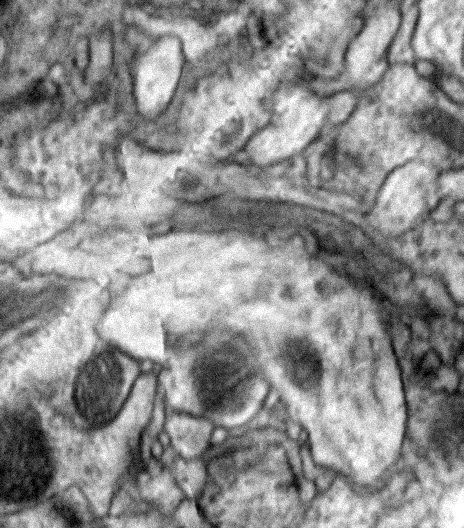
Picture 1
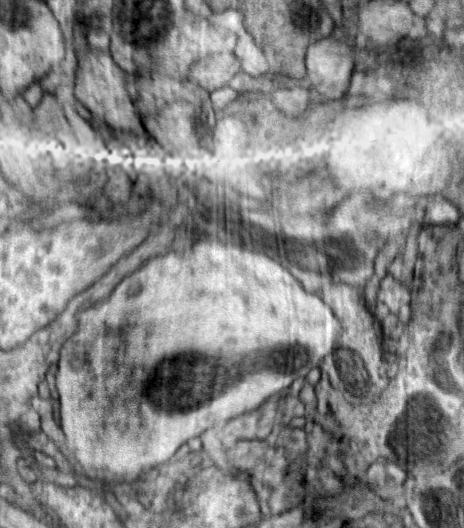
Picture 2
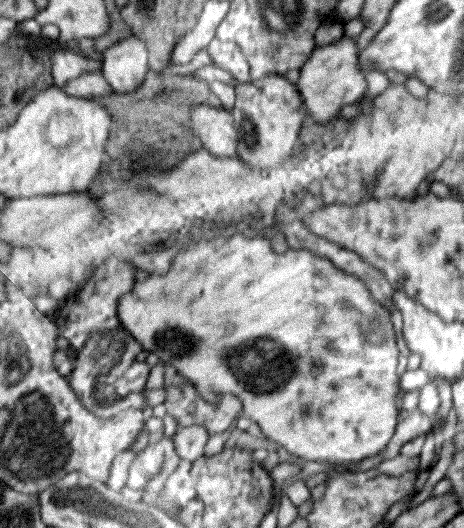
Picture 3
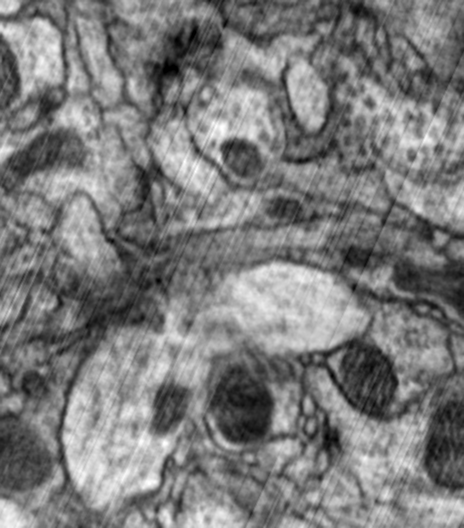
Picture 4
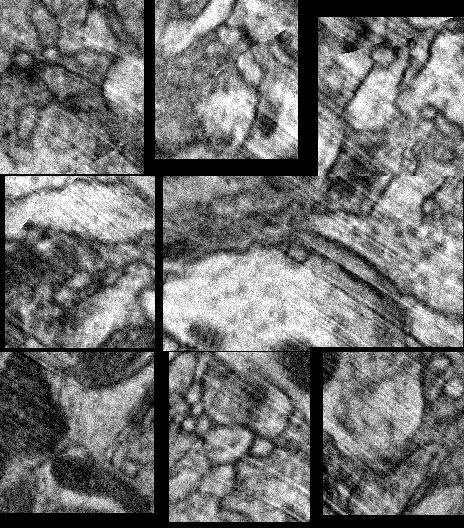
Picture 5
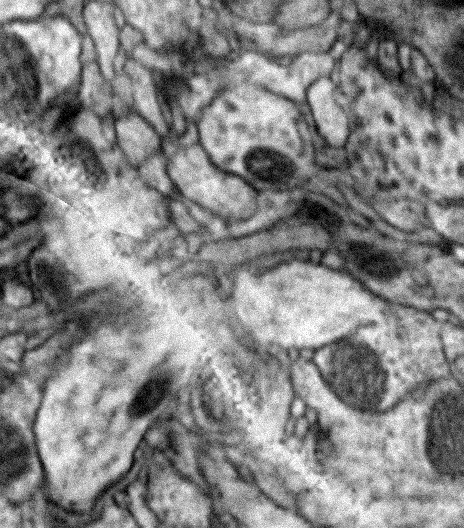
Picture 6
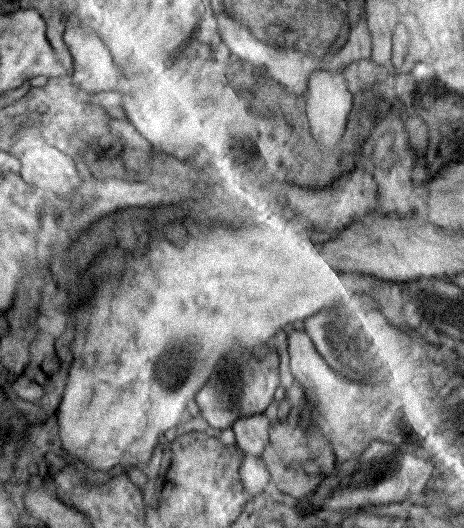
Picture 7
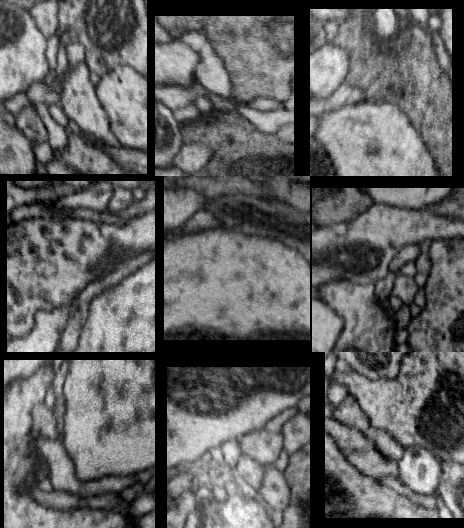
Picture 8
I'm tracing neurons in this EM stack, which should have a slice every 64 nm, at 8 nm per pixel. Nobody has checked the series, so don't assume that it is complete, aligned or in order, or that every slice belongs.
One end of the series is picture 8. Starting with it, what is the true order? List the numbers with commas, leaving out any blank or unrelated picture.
8, 2, 3, 5, 7, 1, 4, 6

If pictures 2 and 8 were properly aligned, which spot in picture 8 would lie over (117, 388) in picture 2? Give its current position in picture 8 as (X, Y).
(124, 384)

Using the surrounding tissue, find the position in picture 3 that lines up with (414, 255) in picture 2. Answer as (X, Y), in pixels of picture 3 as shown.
(10, 241)

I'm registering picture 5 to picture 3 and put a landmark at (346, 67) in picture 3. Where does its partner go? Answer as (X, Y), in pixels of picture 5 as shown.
(393, 95)

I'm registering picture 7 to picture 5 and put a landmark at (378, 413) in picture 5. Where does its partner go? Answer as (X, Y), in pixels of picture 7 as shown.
(109, 413)

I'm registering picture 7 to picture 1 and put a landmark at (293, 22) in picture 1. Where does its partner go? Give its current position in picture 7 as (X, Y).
(164, 18)

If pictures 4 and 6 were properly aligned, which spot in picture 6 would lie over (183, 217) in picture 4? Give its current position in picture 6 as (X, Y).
(210, 230)

